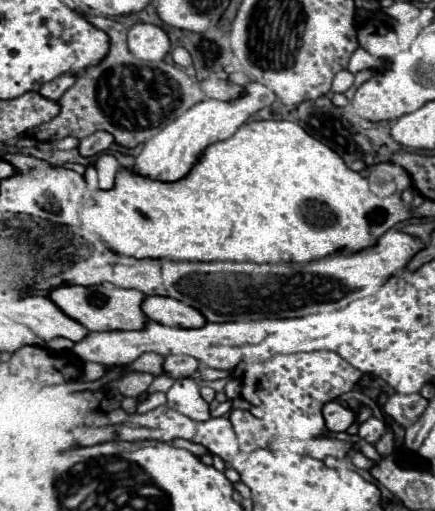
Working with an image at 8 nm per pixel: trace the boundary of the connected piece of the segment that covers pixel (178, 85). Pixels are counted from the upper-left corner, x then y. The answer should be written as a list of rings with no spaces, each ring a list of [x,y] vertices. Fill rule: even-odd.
[[[104,16],[84,18],[110,36],[110,52],[100,64],[82,70],[76,84],[60,98],[60,114],[48,124],[30,130],[28,136],[40,142],[58,142],[66,136],[86,138],[96,130],[106,130],[116,138],[118,144],[132,148],[150,140],[158,130],[166,126],[166,122],[176,118],[176,114],[180,116],[196,102],[204,100],[198,82],[190,80],[190,76],[178,66],[164,60],[150,64],[132,56],[126,46],[126,28],[120,22]]]

